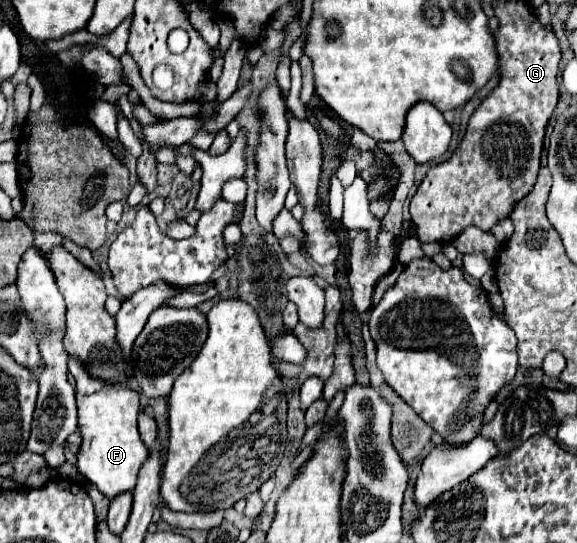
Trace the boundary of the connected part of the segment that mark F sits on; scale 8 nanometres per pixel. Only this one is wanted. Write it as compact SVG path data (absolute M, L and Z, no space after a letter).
M68 357L68 371L76 379L78 391L78 431L82 435L76 461L78 471L108 499L122 491L132 491L138 469L148 455L148 447L142 443L136 427L136 415L140 411L138 393L126 383L104 383L92 377L78 357Z

